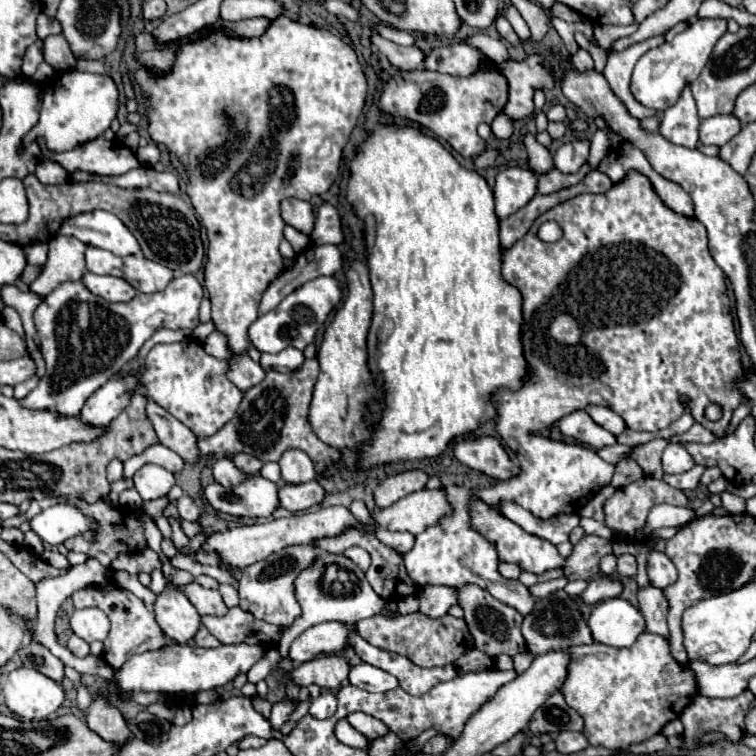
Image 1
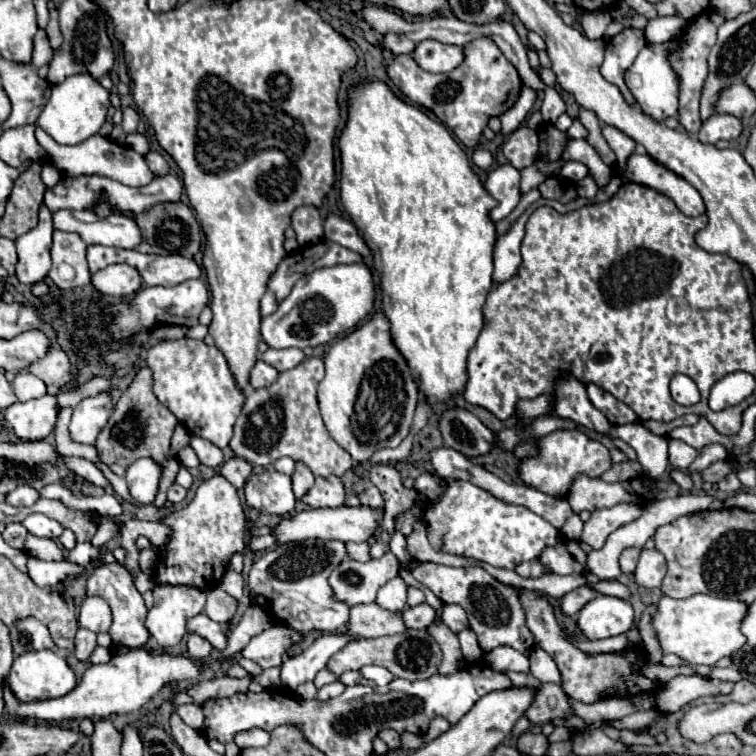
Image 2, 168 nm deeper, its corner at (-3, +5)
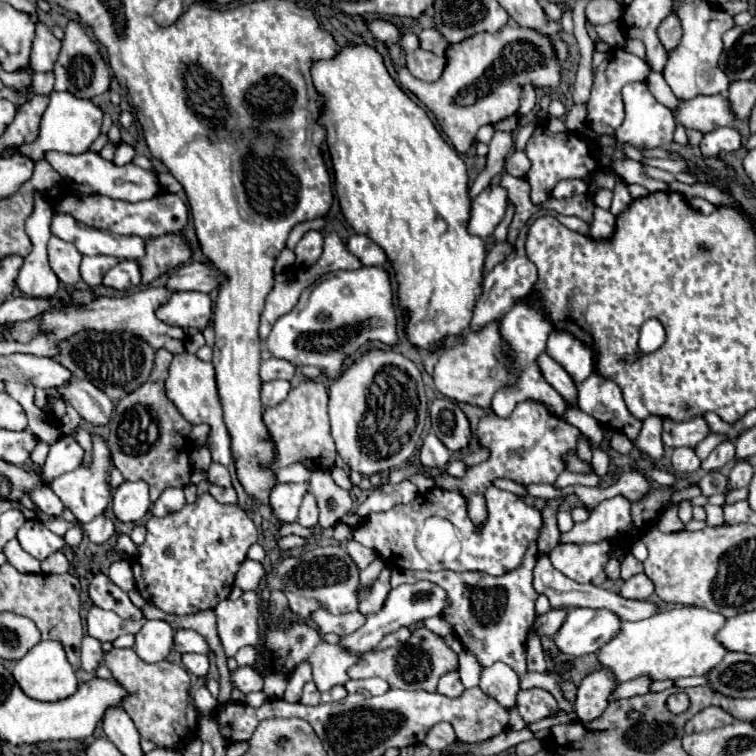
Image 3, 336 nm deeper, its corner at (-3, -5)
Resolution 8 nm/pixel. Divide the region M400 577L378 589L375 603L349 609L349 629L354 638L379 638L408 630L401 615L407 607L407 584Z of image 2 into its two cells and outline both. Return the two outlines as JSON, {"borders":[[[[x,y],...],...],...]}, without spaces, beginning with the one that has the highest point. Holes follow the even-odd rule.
{"borders":[[[[396,576],[378,589],[375,604],[390,612],[402,613],[407,607],[407,584]]],[[[375,603],[357,604],[349,609],[349,614],[349,629],[354,638],[379,638],[408,630],[401,613],[390,612]]]]}

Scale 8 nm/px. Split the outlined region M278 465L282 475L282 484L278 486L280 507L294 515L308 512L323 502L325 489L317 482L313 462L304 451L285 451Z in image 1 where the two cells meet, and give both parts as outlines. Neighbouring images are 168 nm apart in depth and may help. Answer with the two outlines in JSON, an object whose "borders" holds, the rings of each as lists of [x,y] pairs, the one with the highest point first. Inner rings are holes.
{"borders":[[[[297,449],[285,451],[278,465],[282,475],[282,484],[300,485],[316,479],[313,462],[309,456]]],[[[313,479],[300,485],[280,484],[278,486],[280,507],[284,507],[291,515],[315,508],[326,497],[325,489],[317,481]]]]}

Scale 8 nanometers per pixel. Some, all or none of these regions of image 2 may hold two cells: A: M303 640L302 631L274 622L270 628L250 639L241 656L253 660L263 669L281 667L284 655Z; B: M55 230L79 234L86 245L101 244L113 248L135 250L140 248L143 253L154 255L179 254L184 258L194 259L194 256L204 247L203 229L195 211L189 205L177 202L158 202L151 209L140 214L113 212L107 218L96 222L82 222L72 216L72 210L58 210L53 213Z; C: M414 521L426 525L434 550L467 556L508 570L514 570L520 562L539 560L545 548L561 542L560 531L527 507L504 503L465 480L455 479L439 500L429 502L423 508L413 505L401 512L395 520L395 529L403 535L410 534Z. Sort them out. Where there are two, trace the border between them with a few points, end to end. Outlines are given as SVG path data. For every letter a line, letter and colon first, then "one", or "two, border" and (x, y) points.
A: one
B: two, border (128, 213), (139, 228), (142, 239), (140, 247)
C: one

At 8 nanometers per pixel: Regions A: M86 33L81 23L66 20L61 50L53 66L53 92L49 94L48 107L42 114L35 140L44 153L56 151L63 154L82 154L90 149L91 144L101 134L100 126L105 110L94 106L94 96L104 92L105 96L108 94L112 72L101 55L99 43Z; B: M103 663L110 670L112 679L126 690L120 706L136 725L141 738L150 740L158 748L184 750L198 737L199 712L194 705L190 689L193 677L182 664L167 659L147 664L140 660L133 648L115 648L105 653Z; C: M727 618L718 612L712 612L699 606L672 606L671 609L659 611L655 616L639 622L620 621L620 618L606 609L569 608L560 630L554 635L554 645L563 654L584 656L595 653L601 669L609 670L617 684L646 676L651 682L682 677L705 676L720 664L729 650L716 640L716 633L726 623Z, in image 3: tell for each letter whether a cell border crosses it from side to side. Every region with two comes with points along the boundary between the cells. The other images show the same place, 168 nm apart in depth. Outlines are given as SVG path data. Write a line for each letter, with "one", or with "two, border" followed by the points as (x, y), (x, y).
A: two, border (53, 91), (69, 91), (76, 96), (93, 100)
B: one
C: two, border (621, 621), (619, 630), (595, 653)

